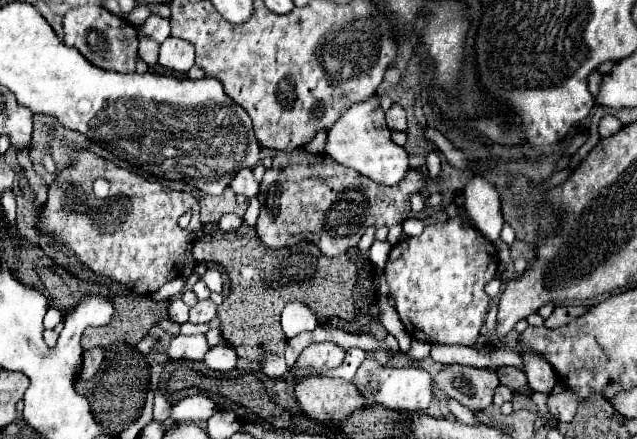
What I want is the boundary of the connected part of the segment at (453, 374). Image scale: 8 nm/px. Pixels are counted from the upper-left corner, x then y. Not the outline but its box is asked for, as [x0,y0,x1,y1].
[435,364,500,412]

